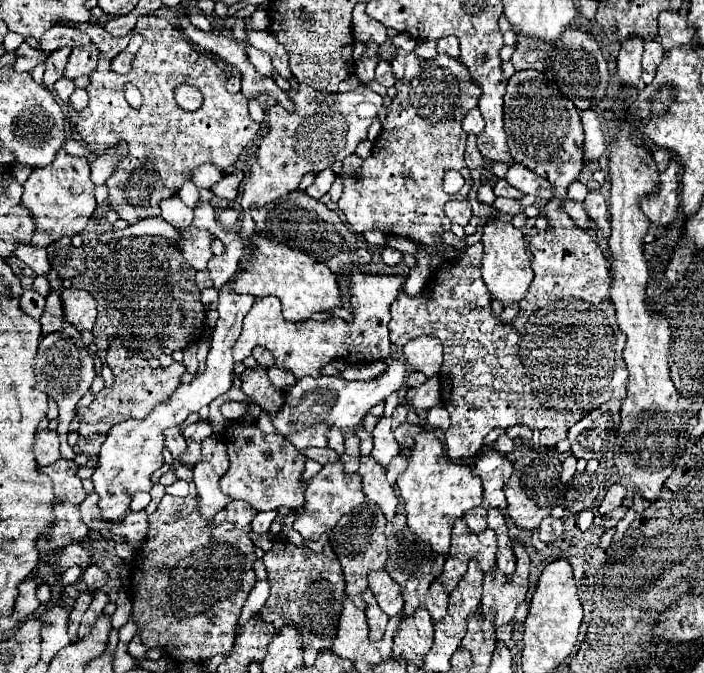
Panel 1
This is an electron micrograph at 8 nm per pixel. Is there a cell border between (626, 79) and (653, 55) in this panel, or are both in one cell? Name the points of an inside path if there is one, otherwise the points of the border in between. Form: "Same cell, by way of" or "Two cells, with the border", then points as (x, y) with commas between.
Two cells, with the border (642, 85), (641, 77), (644, 40)

